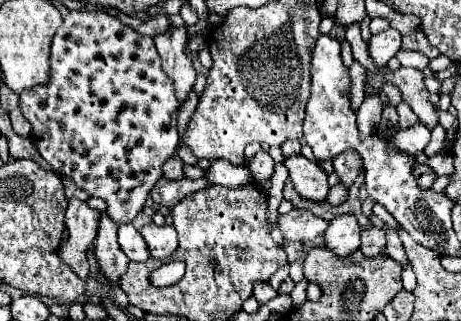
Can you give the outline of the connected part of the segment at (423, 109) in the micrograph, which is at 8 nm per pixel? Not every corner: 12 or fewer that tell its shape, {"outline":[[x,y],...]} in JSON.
{"outline":[[419,69],[367,71],[377,95],[395,85],[403,102],[431,130],[438,124]]}

